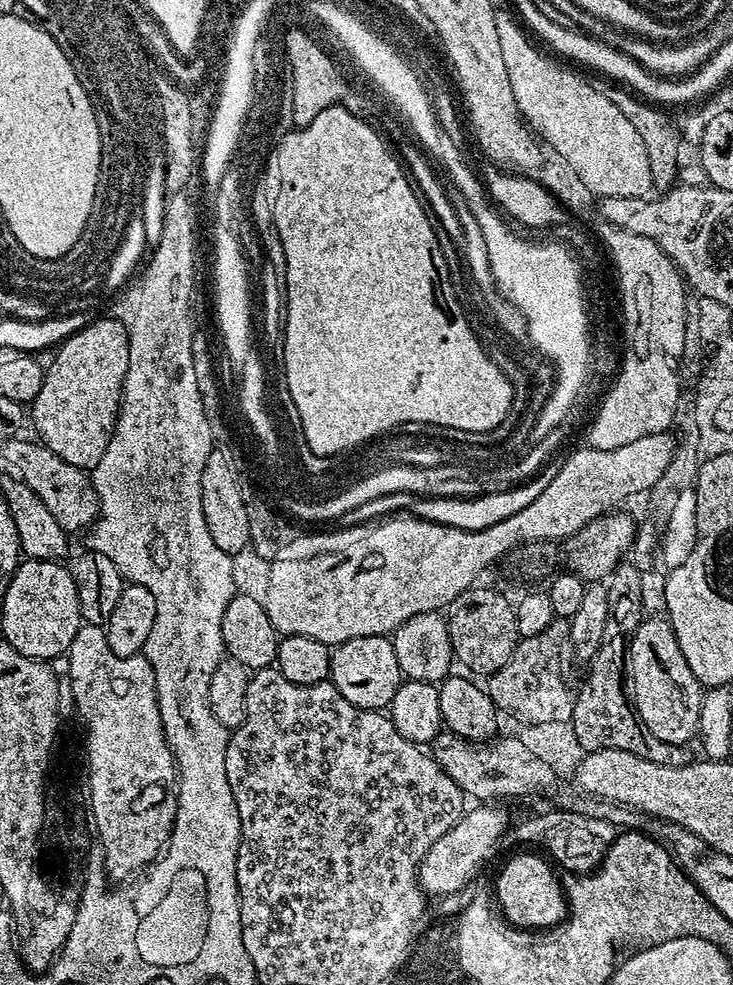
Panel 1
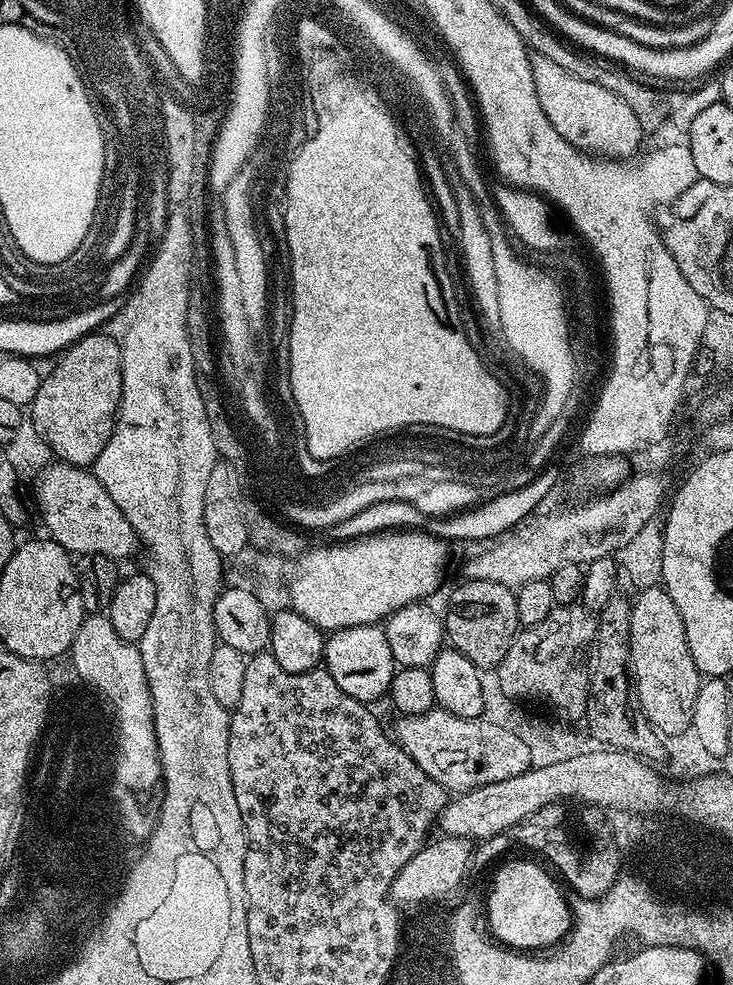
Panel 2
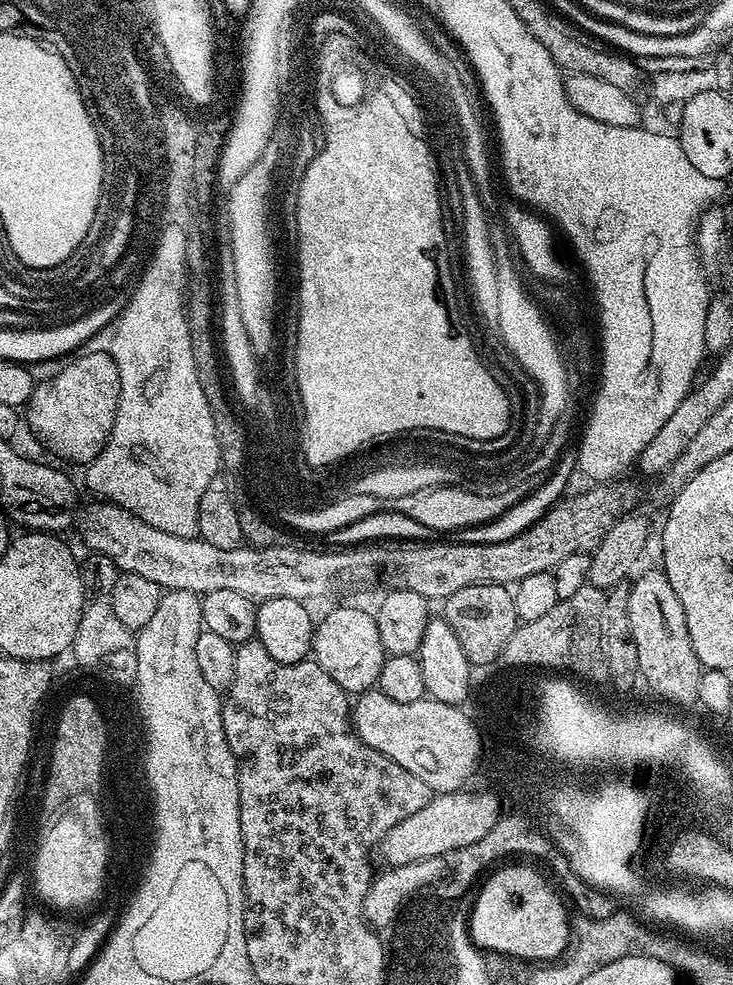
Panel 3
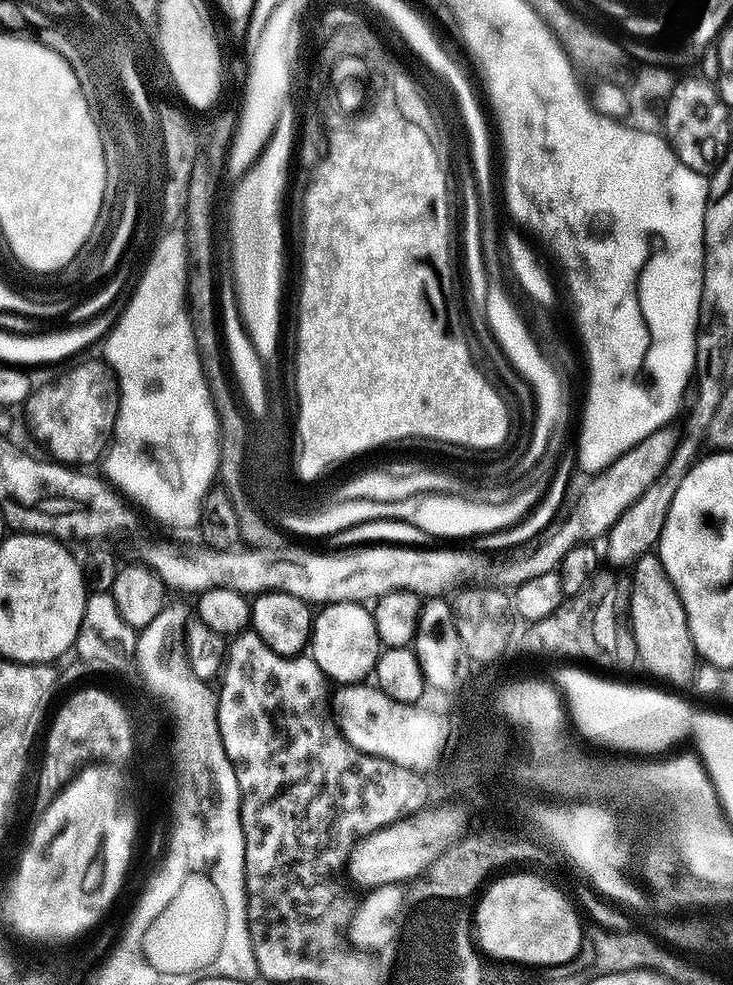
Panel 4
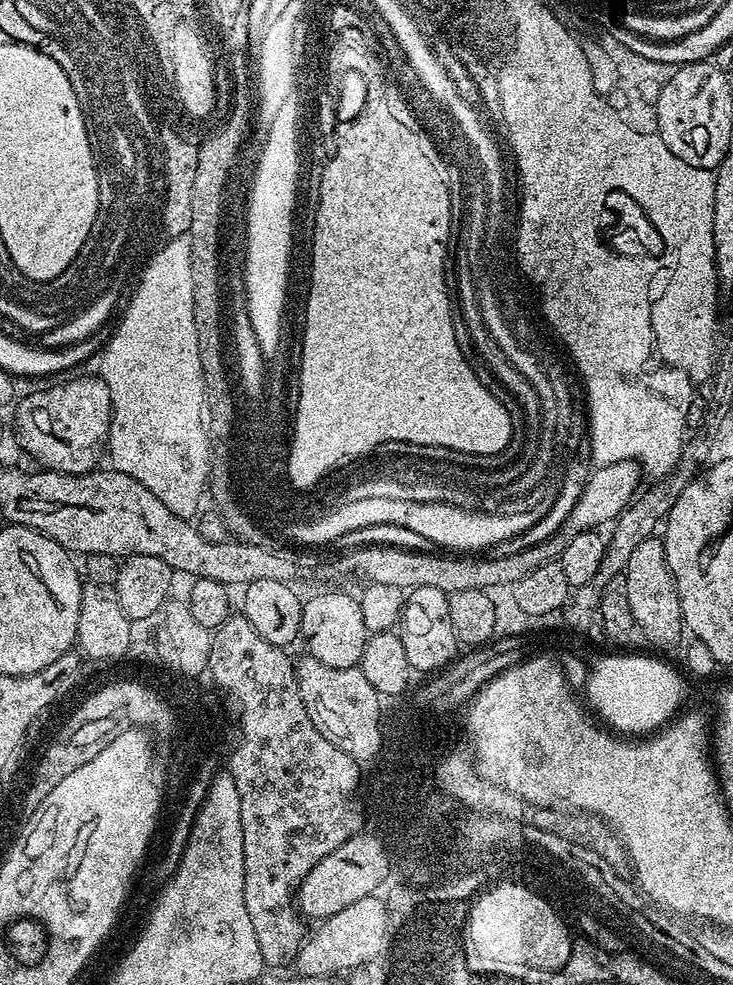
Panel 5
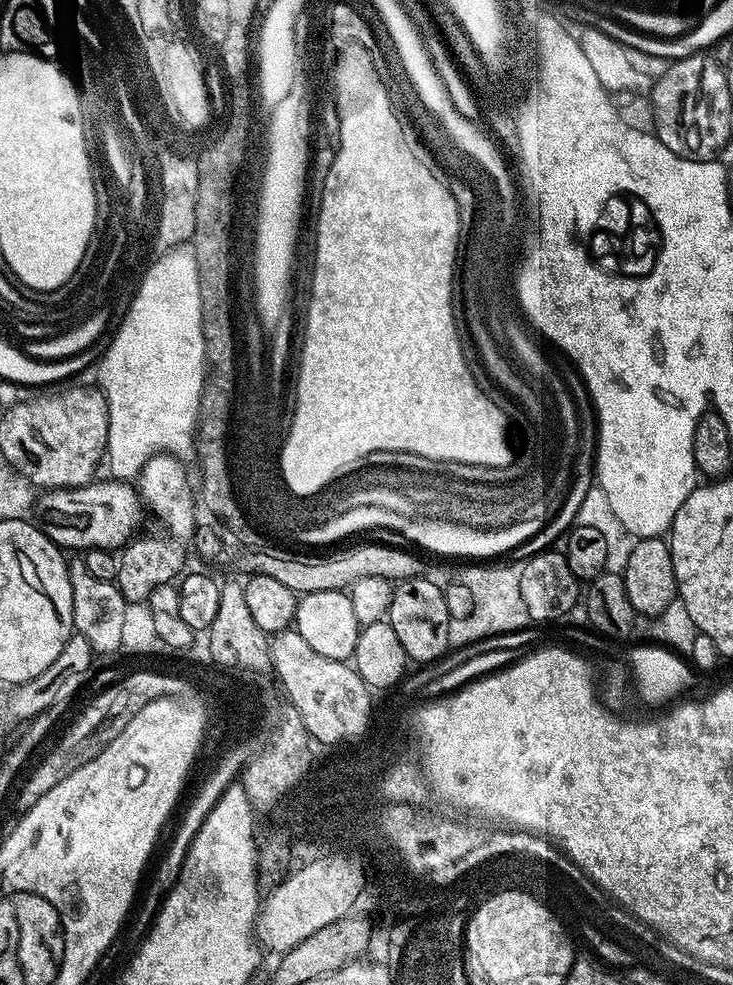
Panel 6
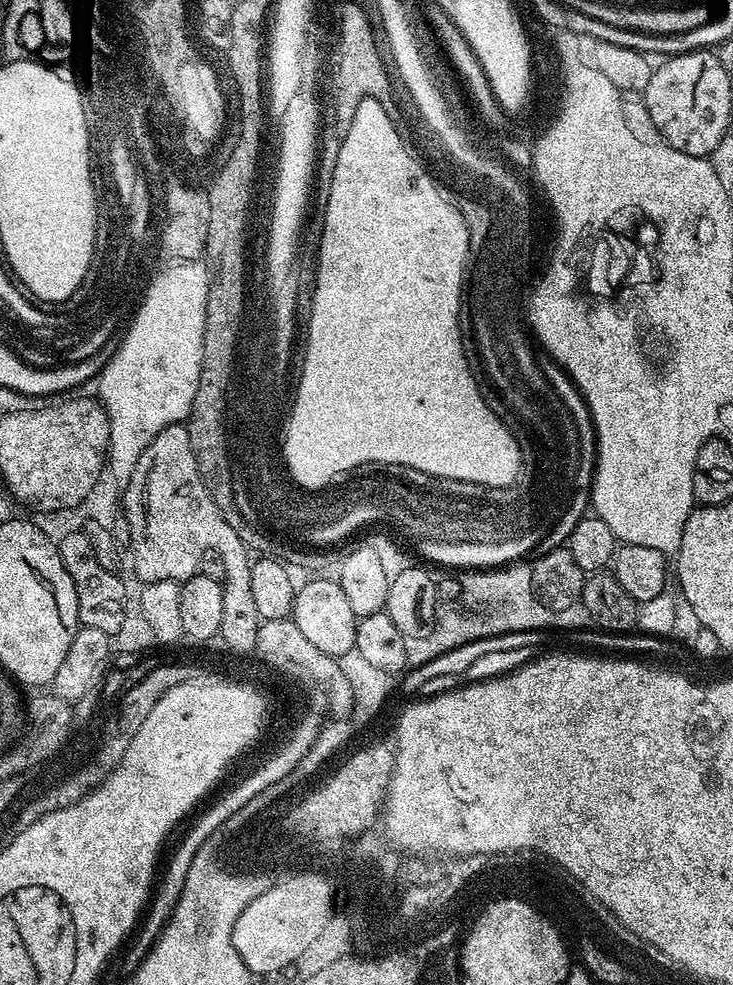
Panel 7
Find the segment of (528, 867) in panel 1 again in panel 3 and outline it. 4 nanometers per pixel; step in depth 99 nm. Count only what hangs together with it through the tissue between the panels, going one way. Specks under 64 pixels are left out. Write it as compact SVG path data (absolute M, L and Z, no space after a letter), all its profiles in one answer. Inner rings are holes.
M500 868L480 888L476 904L470 908L470 933L473 945L505 957L521 956L524 962L546 962L565 955L570 944L570 916L552 888L532 868Z

